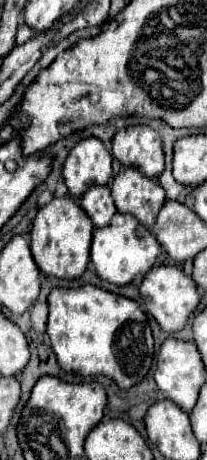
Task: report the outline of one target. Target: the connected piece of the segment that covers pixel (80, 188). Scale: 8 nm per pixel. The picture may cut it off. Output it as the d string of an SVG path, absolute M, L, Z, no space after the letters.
M85 138L77 142L65 162L63 180L69 188L69 196L81 196L87 186L107 184L111 178L111 154L99 138Z

